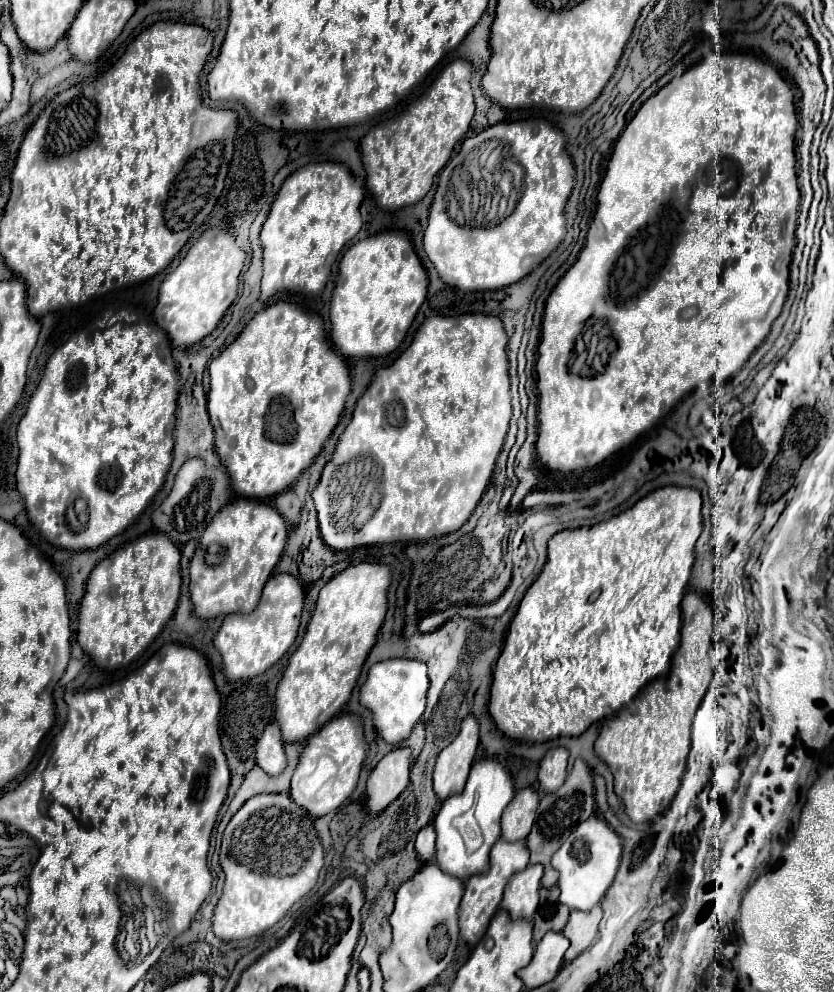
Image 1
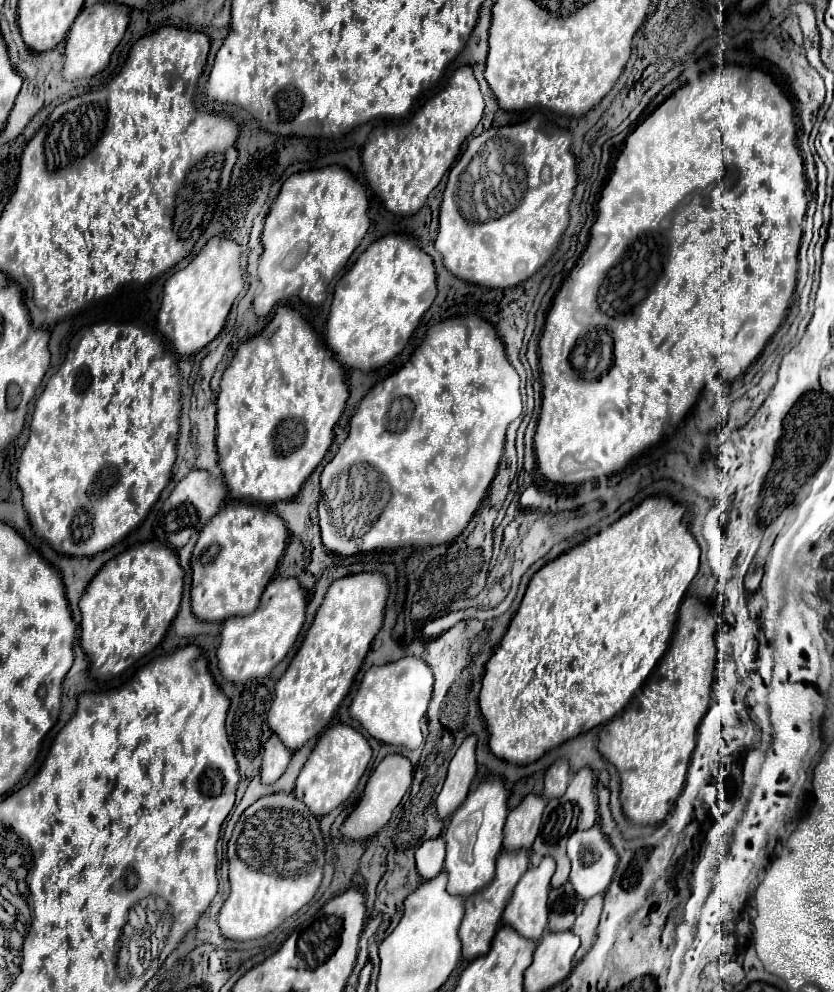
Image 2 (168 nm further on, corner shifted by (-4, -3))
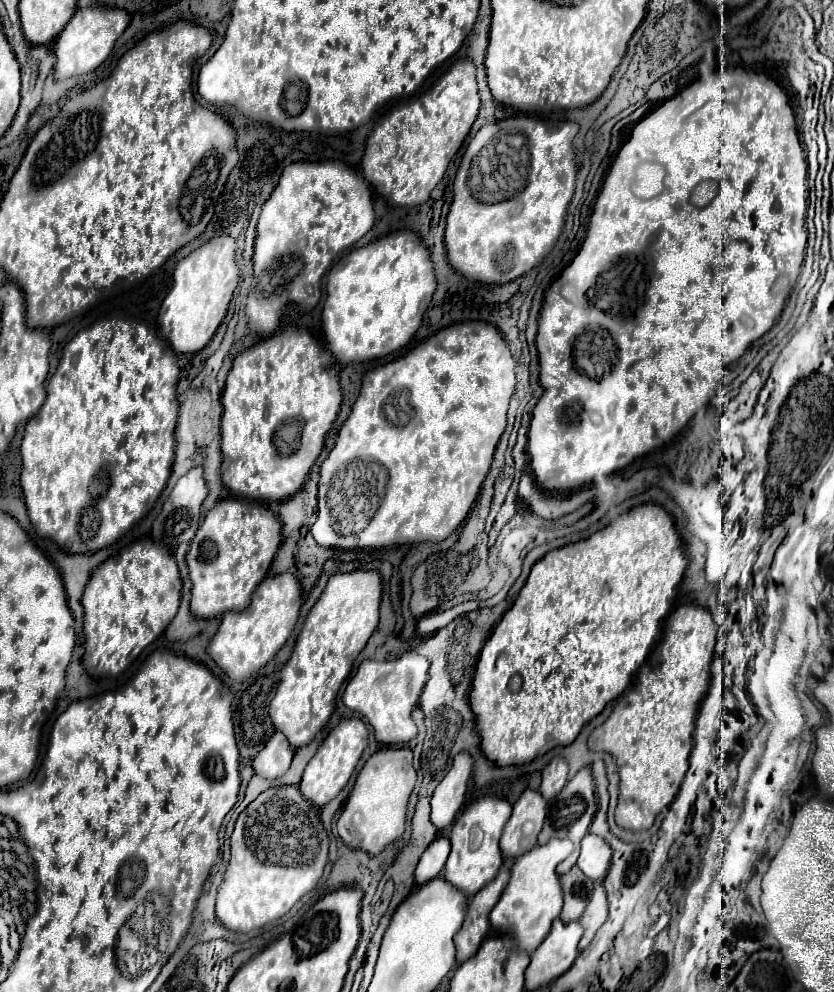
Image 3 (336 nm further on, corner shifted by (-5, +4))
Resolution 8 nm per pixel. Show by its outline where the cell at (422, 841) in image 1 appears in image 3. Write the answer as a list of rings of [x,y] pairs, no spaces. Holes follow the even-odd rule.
[[[438,836],[422,854],[418,868],[416,868],[416,884],[422,886],[434,876],[440,876],[446,858],[450,854],[450,840],[446,836]]]

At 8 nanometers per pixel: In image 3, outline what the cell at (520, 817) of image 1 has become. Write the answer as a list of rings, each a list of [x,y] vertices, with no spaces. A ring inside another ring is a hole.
[[[524,790],[514,804],[512,816],[504,826],[500,838],[500,850],[504,858],[516,860],[524,852],[536,846],[536,838],[542,830],[546,818],[546,800],[538,790]]]

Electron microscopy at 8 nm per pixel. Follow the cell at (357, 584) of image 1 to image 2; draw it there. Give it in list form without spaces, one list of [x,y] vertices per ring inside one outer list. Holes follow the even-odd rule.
[[[381,573],[347,575],[347,577],[333,581],[331,587],[327,589],[327,595],[325,595],[297,655],[293,657],[285,675],[275,685],[275,701],[273,701],[269,715],[267,715],[269,727],[291,751],[301,749],[311,737],[317,737],[319,733],[323,733],[323,729],[333,719],[335,709],[341,705],[341,701],[349,693],[353,679],[363,663],[363,657],[369,651],[373,637],[381,629],[387,595],[389,595],[389,585],[387,585],[385,575],[381,575]]]

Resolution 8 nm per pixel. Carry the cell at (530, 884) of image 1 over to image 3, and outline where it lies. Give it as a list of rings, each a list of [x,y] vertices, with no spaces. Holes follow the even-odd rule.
[[[550,840],[544,846],[534,846],[512,864],[512,876],[502,892],[498,904],[490,912],[492,930],[498,934],[512,934],[520,950],[532,954],[546,938],[552,922],[562,910],[562,890],[556,874],[556,866],[572,854],[570,840]]]

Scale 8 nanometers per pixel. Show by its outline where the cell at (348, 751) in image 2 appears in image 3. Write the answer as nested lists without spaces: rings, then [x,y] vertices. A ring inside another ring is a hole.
[[[360,718],[340,720],[340,724],[336,728],[332,728],[330,734],[324,738],[318,752],[308,762],[308,766],[302,774],[302,782],[300,782],[302,796],[306,796],[306,800],[314,802],[318,808],[326,806],[346,786],[346,782],[350,780],[366,746],[368,746],[368,728],[364,726],[364,722]]]

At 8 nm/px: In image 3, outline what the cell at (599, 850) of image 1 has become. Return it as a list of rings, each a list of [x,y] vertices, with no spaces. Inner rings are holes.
[[[588,832],[582,838],[582,850],[580,850],[580,858],[578,858],[578,868],[594,882],[602,880],[610,868],[610,858],[612,858],[612,850],[610,846],[604,842],[604,838]]]

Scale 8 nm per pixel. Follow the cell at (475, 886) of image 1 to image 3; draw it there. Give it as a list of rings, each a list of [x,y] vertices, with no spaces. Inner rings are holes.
[[[504,862],[498,876],[470,900],[466,920],[464,920],[458,936],[454,938],[458,964],[462,964],[470,956],[474,956],[474,952],[478,952],[482,940],[488,936],[490,908],[494,908],[494,904],[498,902],[498,896],[502,896],[502,890],[506,888],[508,878],[510,878],[510,864]]]

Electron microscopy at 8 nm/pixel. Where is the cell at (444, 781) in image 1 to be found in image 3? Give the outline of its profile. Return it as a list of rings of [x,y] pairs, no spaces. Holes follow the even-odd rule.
[[[458,752],[448,776],[436,786],[432,796],[432,824],[438,830],[446,830],[462,808],[472,766],[472,756],[468,752]]]

